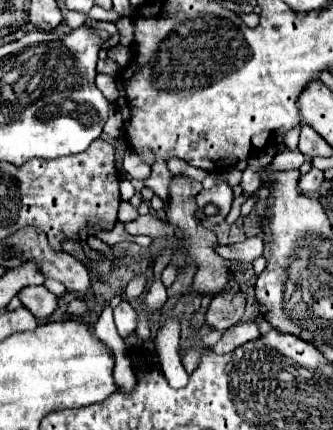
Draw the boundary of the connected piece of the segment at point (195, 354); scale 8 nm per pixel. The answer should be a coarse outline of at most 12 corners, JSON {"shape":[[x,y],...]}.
{"shape":[[188,350],[182,356],[182,364],[190,374],[200,361],[200,352]]}

